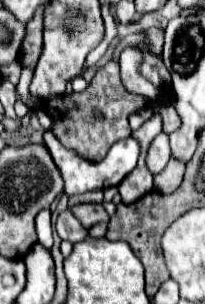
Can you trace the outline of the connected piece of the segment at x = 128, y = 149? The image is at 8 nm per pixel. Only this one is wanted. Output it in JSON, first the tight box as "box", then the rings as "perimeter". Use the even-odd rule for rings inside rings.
{"box":[43,132,139,196],"perimeter":[[[45,132],[43,134],[43,142],[45,142],[45,148],[49,150],[53,162],[57,164],[61,176],[63,176],[63,182],[65,182],[65,188],[63,188],[63,194],[67,196],[73,196],[73,194],[85,194],[89,190],[103,190],[103,188],[109,188],[109,186],[117,186],[137,164],[137,158],[139,158],[139,144],[131,138],[127,140],[119,140],[117,144],[111,146],[109,154],[101,160],[101,162],[89,162],[81,156],[77,156],[73,150],[67,150],[55,136],[53,132]]]}

